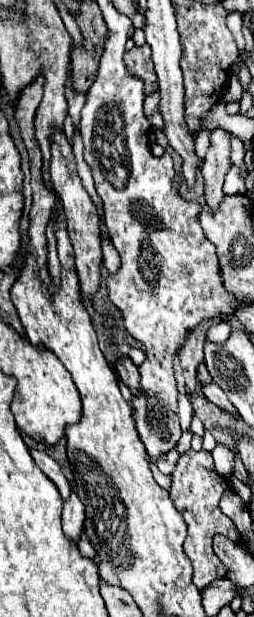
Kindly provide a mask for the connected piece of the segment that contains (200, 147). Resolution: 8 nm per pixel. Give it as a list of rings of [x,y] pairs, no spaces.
[[[199,131],[197,133],[197,141],[195,141],[195,149],[197,149],[197,155],[203,159],[205,157],[205,153],[207,153],[207,147],[209,147],[209,135],[211,135],[211,131]]]

